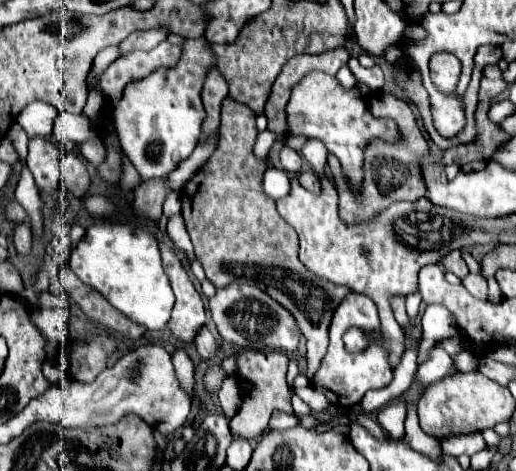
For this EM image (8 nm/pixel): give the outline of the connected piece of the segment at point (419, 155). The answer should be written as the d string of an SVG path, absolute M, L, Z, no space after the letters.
M377 93L371 97L371 111L375 117L391 117L393 121L397 121L399 131L401 133L405 131L405 135L403 135L405 139L403 139L403 143L395 143L395 145L373 143L367 149L367 153L365 153L365 183L363 183L363 193L359 199L355 199L351 195L349 187L345 187L345 179L341 175L339 161L333 155L329 155L329 167L335 177L335 187L339 193L339 215L343 219L343 223L365 223L365 219L371 219L371 215L377 215L377 211L385 211L385 207L389 207L389 203L417 201L417 199L425 197L425 185L423 185L423 177L421 177L421 161L423 161L423 157L429 155L429 147L427 147L425 135L413 121L415 117L413 117L409 105L397 105L397 97Z

